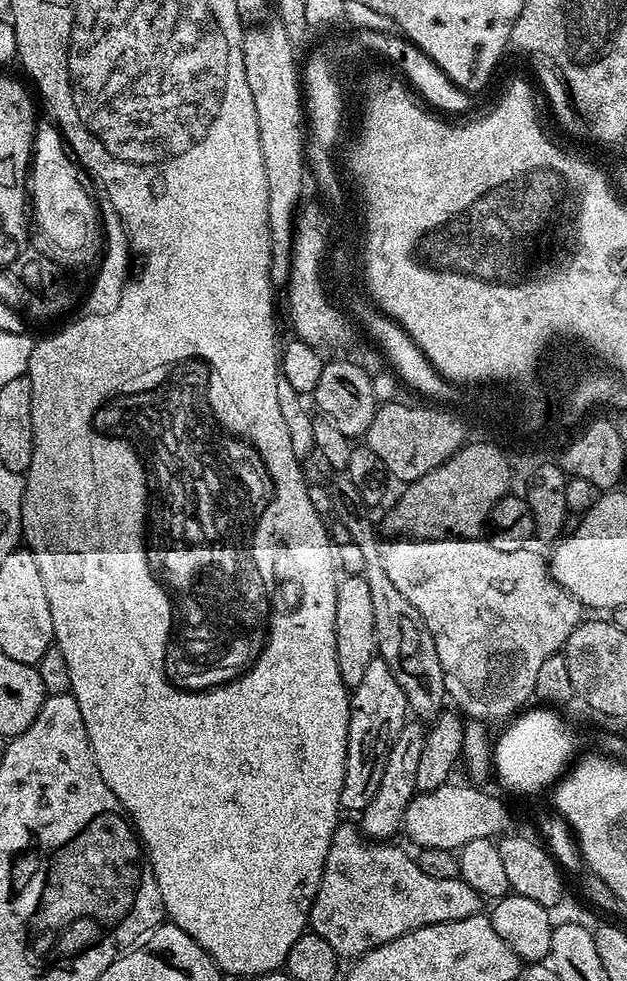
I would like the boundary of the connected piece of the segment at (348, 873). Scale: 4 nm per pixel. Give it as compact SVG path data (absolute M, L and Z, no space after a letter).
M337 823L334 830L334 838L326 854L326 866L322 870L322 882L308 915L311 931L326 938L326 942L334 946L337 956L359 958L364 953L422 926L470 918L481 911L482 897L465 880L430 878L427 870L419 863L416 865L398 845L392 844L396 842L373 842L365 837L355 823L344 823Z

